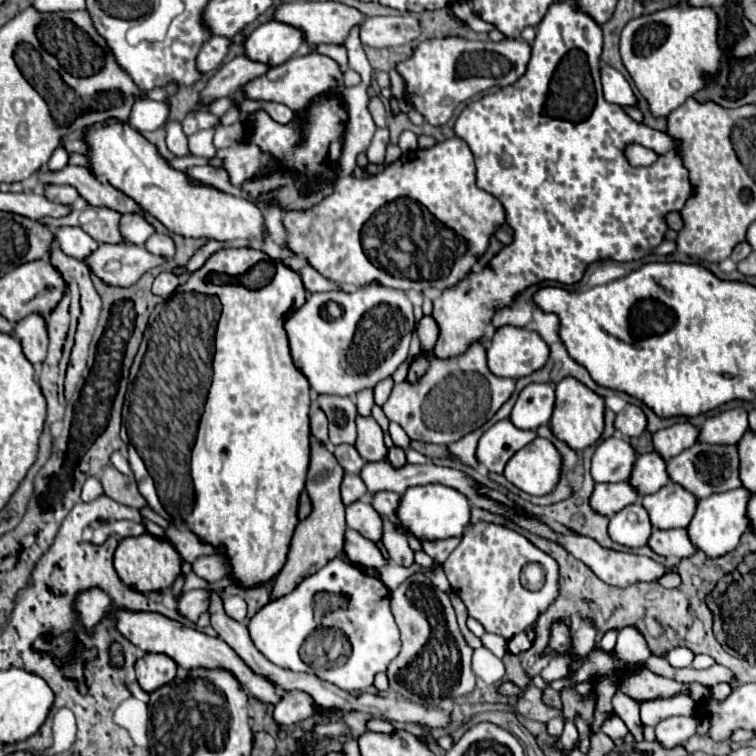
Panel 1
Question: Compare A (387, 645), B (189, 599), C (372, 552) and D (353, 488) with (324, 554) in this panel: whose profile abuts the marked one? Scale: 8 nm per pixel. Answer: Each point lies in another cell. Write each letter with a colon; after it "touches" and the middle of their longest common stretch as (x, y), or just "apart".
A: touches (303, 578)
B: apart
C: touches (343, 539)
D: touches (340, 490)

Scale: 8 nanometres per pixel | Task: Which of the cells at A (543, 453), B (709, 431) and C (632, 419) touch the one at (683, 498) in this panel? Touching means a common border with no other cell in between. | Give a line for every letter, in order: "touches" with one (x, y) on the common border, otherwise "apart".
A: apart
B: apart
C: apart

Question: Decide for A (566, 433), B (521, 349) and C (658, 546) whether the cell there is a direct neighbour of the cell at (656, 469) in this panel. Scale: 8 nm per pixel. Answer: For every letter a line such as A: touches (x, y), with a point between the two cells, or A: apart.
A: apart
B: apart
C: apart

